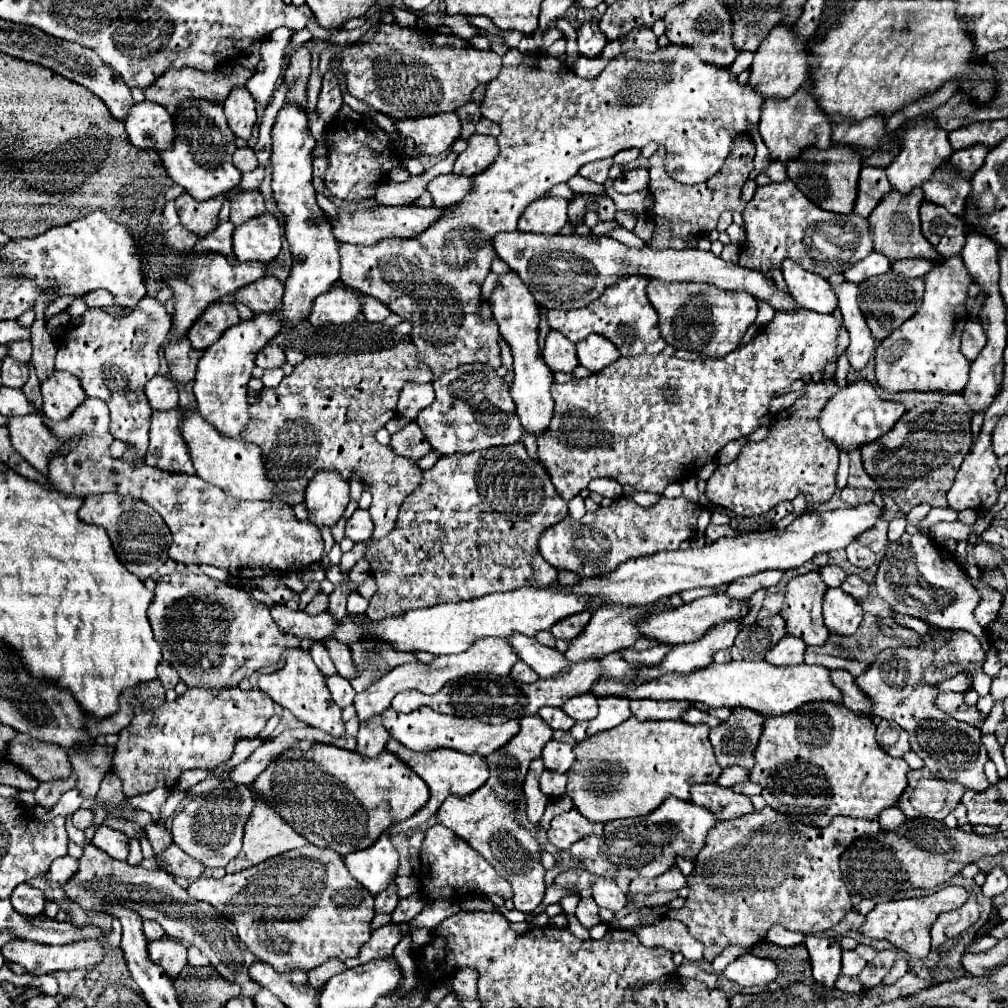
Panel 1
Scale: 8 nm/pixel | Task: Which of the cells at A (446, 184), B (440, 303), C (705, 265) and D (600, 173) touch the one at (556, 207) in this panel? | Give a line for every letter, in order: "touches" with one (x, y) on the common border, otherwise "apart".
A: apart
B: touches (526, 207)
C: touches (537, 233)
D: apart

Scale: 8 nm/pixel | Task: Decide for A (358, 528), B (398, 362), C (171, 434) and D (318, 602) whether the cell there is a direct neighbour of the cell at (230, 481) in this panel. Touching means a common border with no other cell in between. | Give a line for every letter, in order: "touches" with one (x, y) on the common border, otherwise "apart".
A: apart
B: touches (265, 469)
C: touches (185, 442)
D: apart

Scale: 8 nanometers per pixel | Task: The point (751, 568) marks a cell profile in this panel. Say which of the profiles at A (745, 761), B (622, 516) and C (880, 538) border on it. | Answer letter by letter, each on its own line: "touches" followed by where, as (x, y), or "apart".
A: apart
B: touches (629, 560)
C: touches (871, 528)

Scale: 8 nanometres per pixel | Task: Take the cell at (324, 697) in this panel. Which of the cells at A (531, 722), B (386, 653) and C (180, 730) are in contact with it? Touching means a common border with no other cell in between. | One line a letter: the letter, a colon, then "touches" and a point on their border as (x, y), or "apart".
A: apart
B: apart
C: touches (267, 695)

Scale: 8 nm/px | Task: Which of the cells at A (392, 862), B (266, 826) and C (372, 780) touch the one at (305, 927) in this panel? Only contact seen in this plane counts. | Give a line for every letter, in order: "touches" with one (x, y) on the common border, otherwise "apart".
A: touches (355, 878)
B: touches (267, 858)
C: touches (327, 847)

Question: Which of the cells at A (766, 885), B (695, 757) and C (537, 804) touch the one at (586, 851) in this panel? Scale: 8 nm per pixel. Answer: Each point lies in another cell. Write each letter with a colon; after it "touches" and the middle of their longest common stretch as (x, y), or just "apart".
A: touches (705, 841)
B: touches (652, 811)
C: apart

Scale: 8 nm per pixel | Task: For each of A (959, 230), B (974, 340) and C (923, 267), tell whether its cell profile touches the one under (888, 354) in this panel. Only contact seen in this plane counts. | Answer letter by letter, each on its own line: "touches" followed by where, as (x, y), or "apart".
A: touches (952, 256)
B: touches (961, 340)
C: touches (928, 271)

